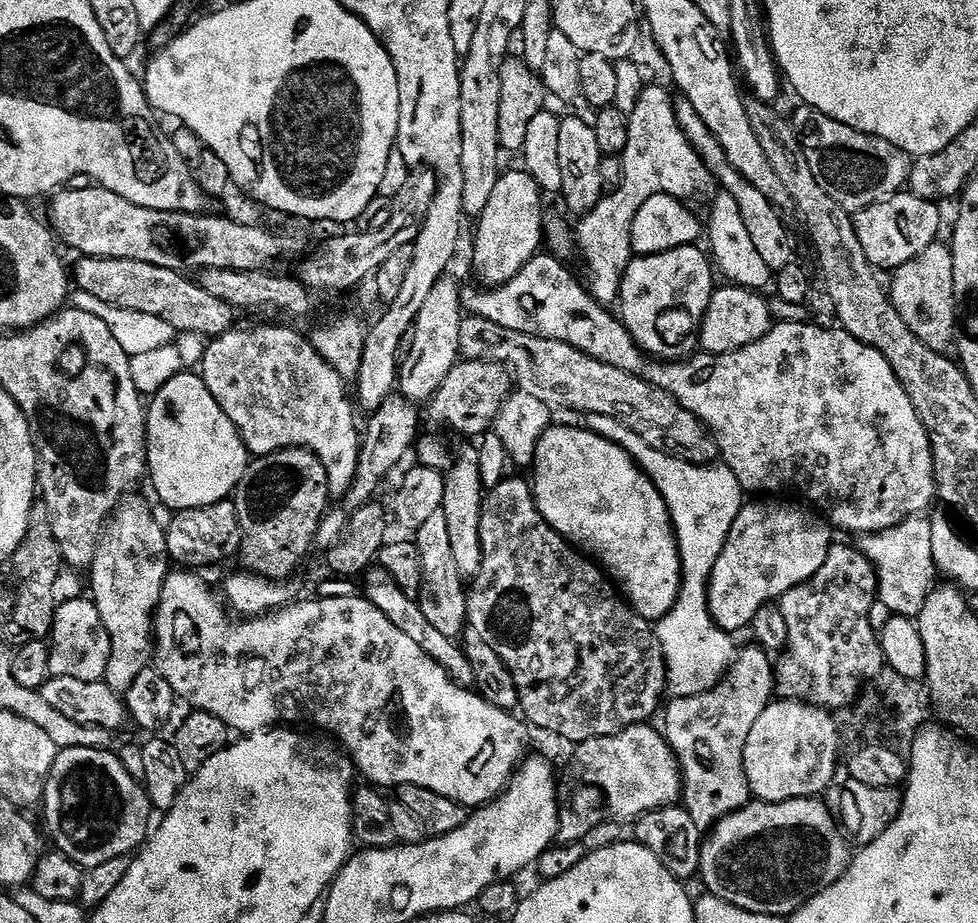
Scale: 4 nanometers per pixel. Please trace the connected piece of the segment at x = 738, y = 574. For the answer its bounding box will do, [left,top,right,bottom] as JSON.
[708,500,834,634]

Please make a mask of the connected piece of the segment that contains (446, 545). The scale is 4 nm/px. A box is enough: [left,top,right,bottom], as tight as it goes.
[414,510,468,640]

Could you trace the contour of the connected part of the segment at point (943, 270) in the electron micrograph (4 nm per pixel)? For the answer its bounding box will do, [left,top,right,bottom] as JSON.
[890,243,958,353]

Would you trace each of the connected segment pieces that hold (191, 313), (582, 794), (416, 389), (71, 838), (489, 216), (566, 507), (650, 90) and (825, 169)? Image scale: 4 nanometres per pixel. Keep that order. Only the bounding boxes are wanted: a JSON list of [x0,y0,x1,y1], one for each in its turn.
[[74,256,237,338],[558,723,684,844],[398,274,465,402],[42,748,154,870],[472,170,545,286],[535,426,680,622],[578,83,718,306],[790,106,914,214]]

